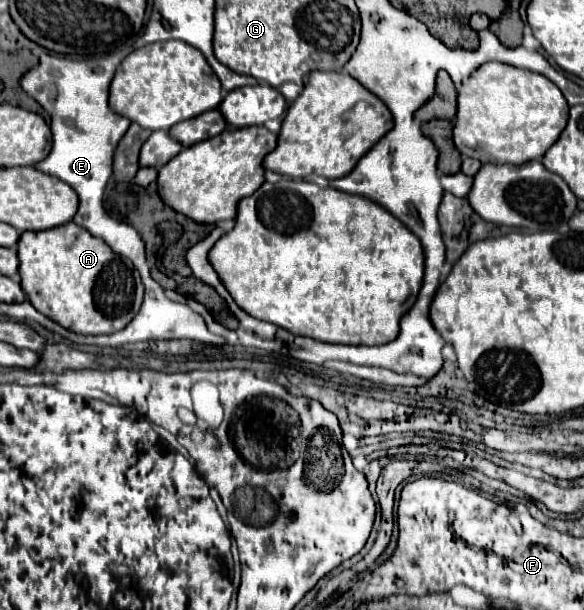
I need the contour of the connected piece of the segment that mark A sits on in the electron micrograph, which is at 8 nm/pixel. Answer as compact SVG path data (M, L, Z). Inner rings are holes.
M74 221L46 229L46 231L26 231L18 239L18 273L20 285L26 291L28 301L46 317L60 323L64 329L78 335L88 335L84 331L120 331L132 321L142 305L142 281L140 273L126 261L116 255L102 239L90 237L86 229L78 227Z

